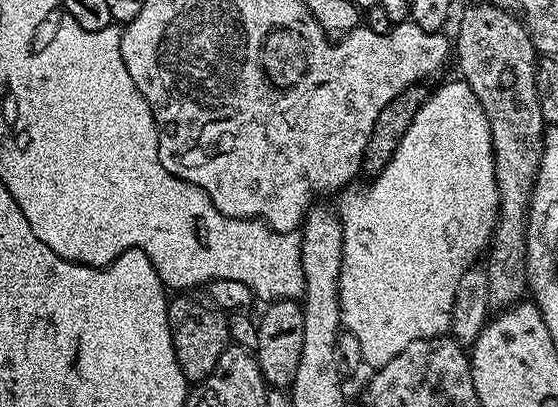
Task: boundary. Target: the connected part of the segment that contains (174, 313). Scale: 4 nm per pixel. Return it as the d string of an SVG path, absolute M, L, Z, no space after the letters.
M175 295L170 298L167 307L167 322L171 332L171 346L177 363L183 372L183 378L189 383L206 382L217 367L217 359L232 344L231 329L227 326L228 314L224 310L208 303L198 301L195 295Z

